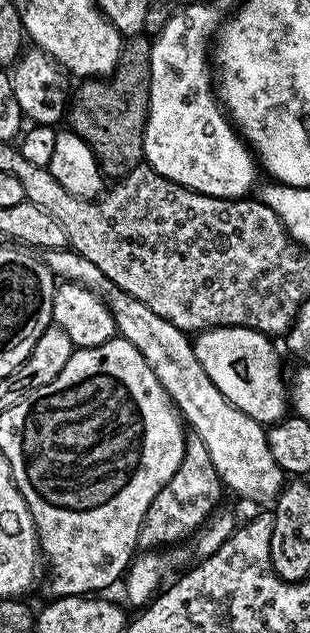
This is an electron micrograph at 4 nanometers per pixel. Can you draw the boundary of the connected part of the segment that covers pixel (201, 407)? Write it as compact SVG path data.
M72 249L46 251L43 255L46 265L58 280L70 283L82 283L102 296L109 305L113 320L117 322L117 335L131 341L143 353L147 365L159 377L163 389L173 400L188 430L196 438L207 445L207 453L211 453L211 465L219 473L222 484L229 487L241 499L254 499L261 503L264 499L276 500L283 486L283 473L279 465L275 465L275 457L271 457L271 449L267 445L266 428L256 423L247 413L243 413L207 377L203 365L199 365L199 357L195 357L193 339L181 331L171 321L163 321L159 313L151 313L143 301L135 301L125 291L113 285L87 257Z

